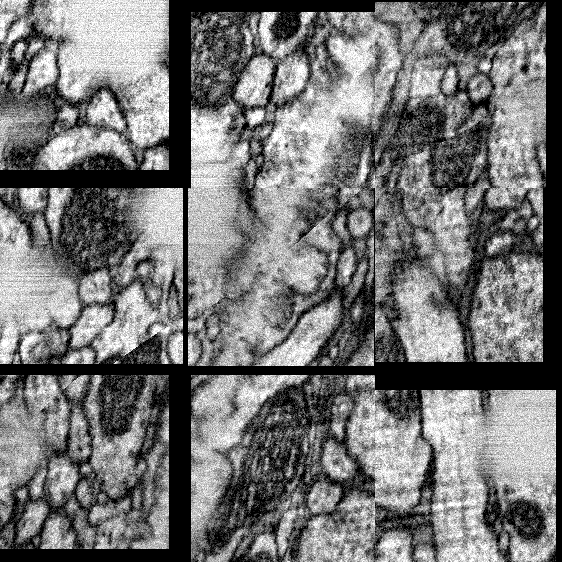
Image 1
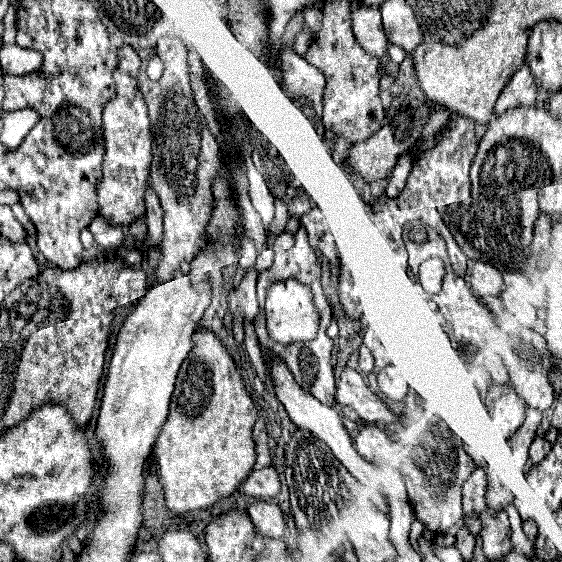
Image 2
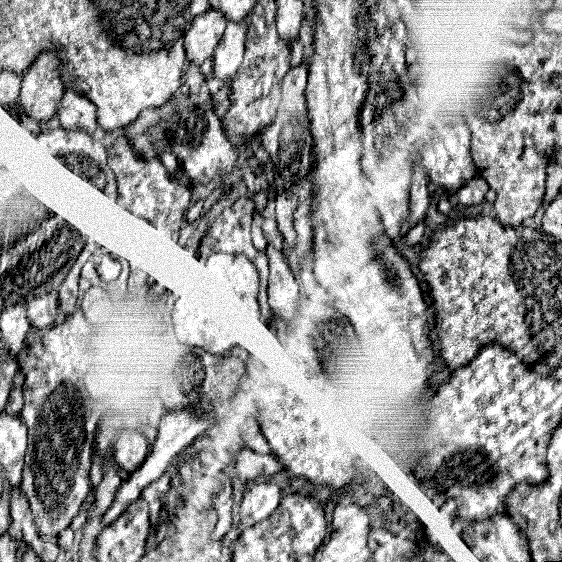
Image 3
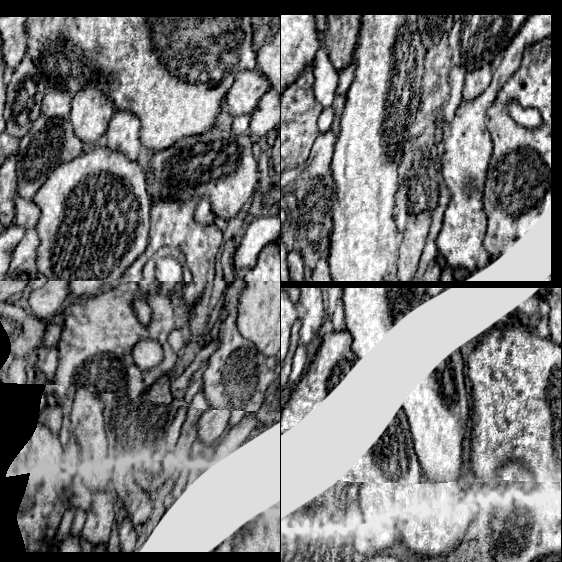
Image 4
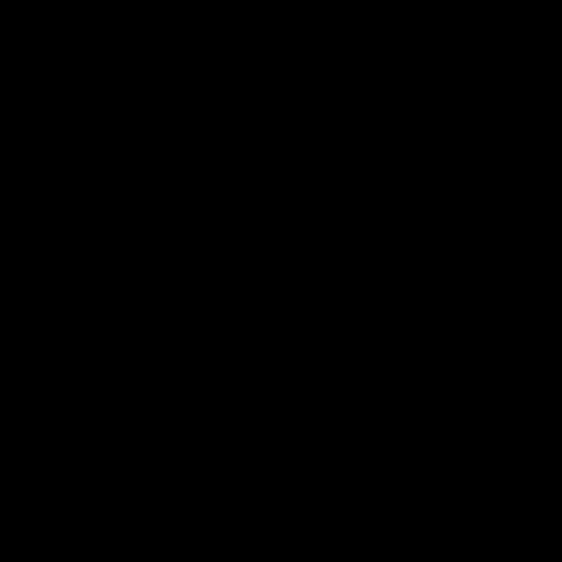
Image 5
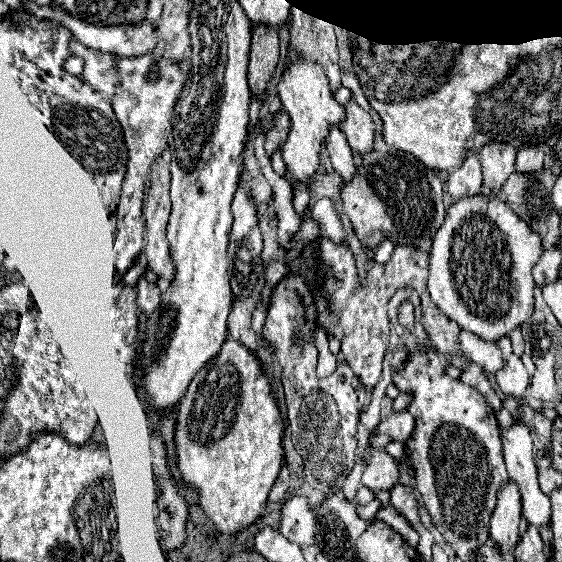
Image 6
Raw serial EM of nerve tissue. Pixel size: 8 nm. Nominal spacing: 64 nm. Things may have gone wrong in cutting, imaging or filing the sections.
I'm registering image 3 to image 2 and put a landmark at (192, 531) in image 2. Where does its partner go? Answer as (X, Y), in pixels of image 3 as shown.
(334, 513)

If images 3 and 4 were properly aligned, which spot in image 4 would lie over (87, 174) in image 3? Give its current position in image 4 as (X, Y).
(126, 195)

